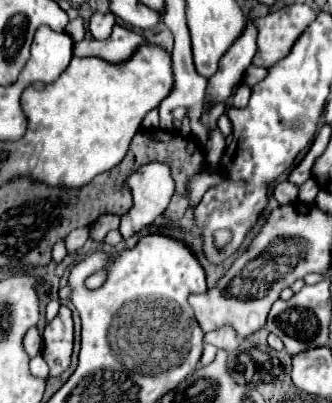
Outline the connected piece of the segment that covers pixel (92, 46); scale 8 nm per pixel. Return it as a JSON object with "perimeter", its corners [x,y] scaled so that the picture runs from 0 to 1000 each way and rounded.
{"perimeter":[[[358,60],[340,65],[340,79],[322,99],[298,104],[298,99],[244,99],[226,109],[220,119],[220,134],[226,139],[292,139],[316,154],[334,154],[334,159],[364,159],[364,154],[383,154],[419,114],[431,114],[443,99],[401,79],[401,74],[383,74]]]}

